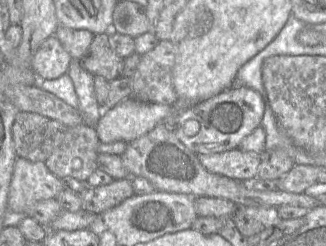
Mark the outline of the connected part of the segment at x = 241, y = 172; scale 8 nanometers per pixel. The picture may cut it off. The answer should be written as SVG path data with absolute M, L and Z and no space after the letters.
M239 148L216 154L197 155L207 171L242 182L254 181L261 163L260 154L242 151Z

